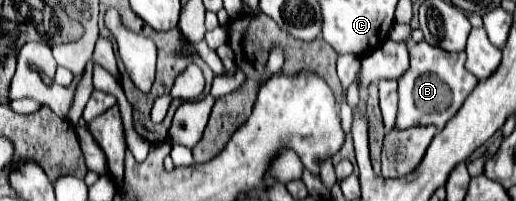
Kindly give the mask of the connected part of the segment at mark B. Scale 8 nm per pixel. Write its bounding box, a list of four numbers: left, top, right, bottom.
[397,41,477,129]

